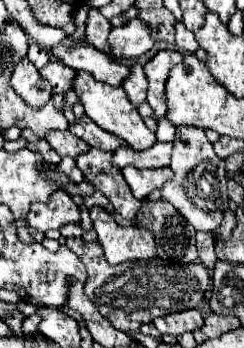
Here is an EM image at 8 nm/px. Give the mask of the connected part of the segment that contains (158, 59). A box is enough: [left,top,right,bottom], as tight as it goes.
[143,50,183,120]

